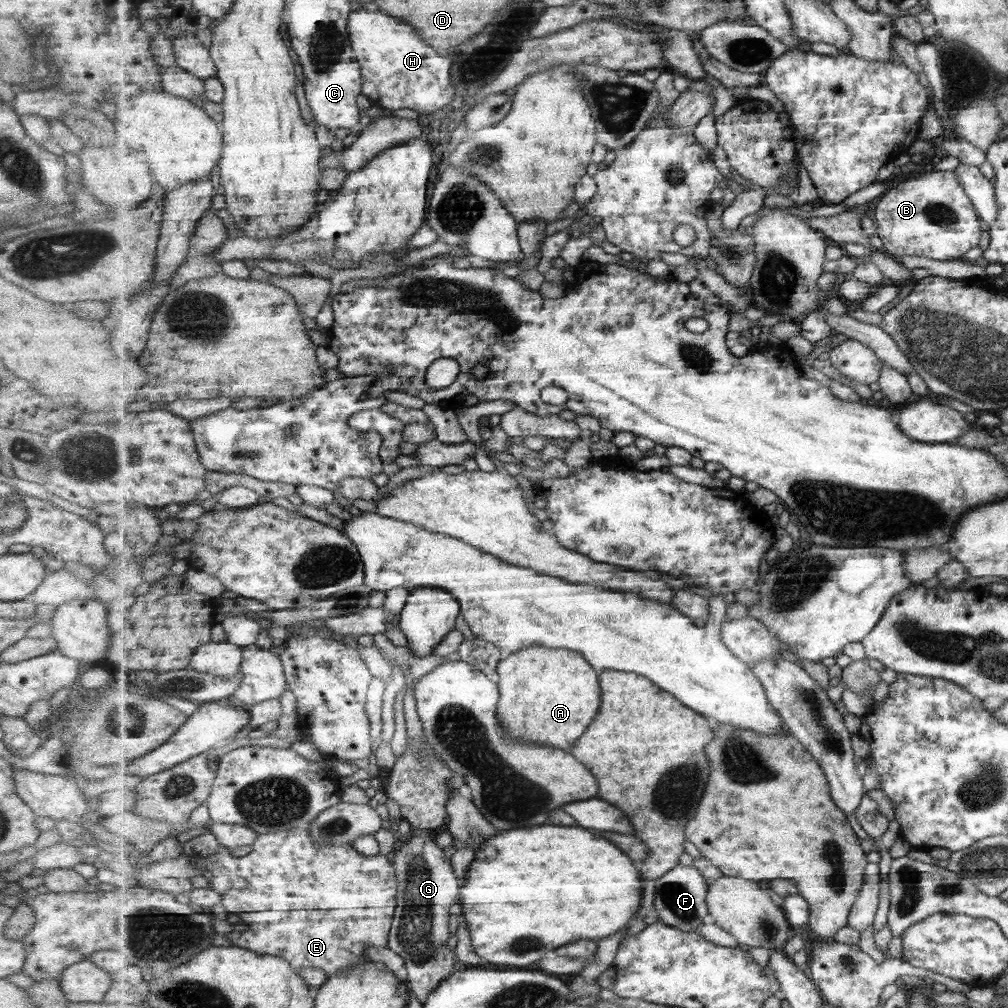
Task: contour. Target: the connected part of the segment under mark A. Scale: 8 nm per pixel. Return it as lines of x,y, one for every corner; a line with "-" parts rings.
531,646
502,659
498,664
498,673
500,680
497,683
501,693
498,715
503,720
503,729
507,730
507,734
511,730
511,734
519,740
571,750
573,744
585,734
593,718
599,714
600,672
585,660
585,655
575,650

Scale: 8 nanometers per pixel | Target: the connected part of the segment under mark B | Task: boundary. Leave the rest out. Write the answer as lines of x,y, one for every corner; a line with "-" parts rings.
953,170
931,171
906,179
877,199
866,216
877,226
875,234
883,242
882,250
892,257
923,256
941,261
964,259
971,248
979,246
986,228

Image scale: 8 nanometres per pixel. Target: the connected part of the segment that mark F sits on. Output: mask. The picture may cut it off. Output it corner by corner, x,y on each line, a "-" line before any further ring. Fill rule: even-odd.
679,863
656,881
653,909
658,913
658,919
686,932
698,931
701,924
710,920
710,906
707,902
709,882
694,865

